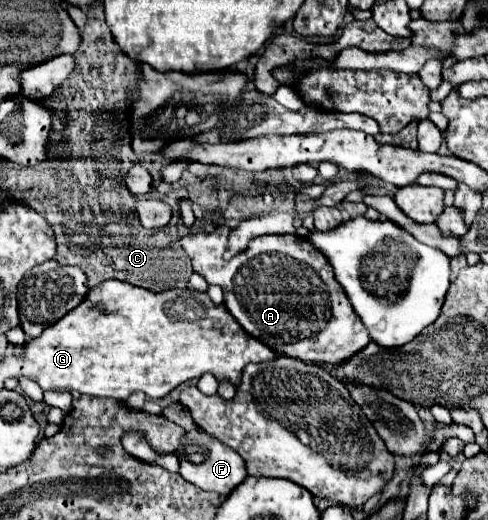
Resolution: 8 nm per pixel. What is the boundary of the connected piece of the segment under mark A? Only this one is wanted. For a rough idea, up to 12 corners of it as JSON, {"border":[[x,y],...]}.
{"border":[[299,235],[225,261],[181,245],[251,337],[333,369],[367,347],[331,263]]}

